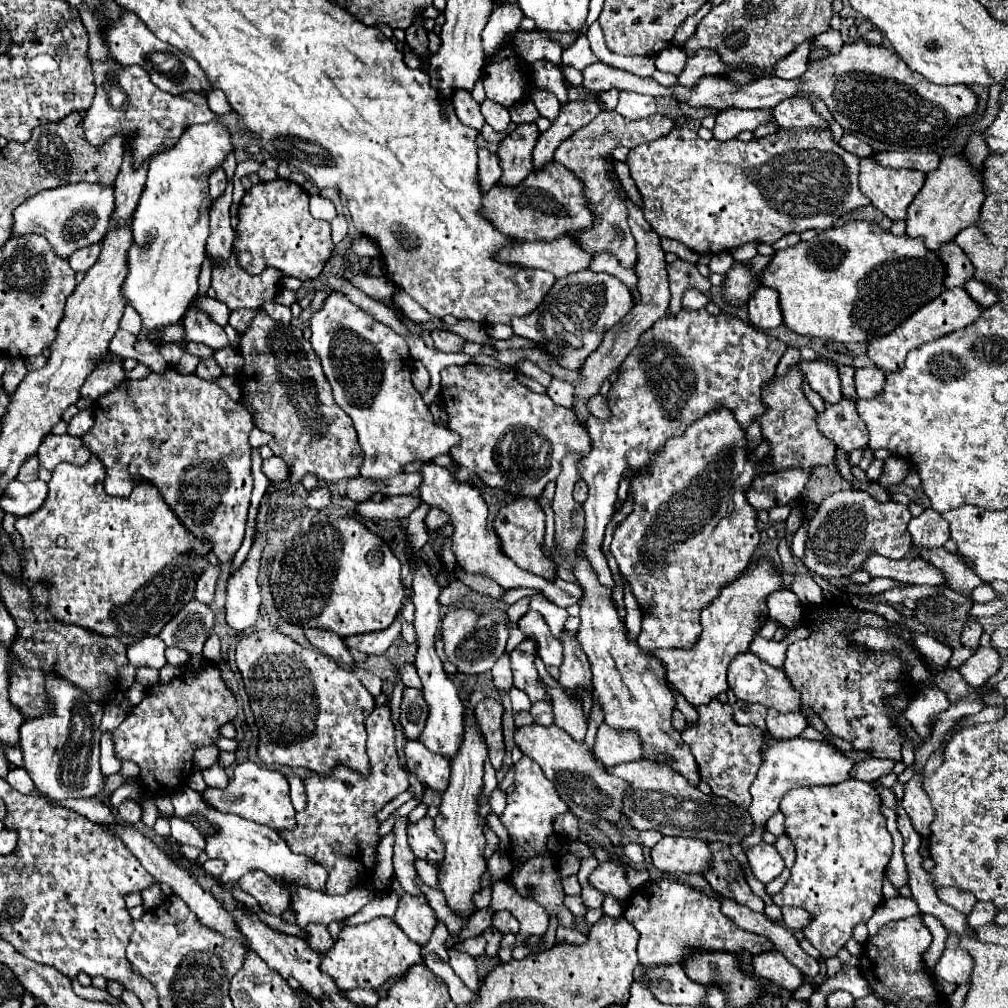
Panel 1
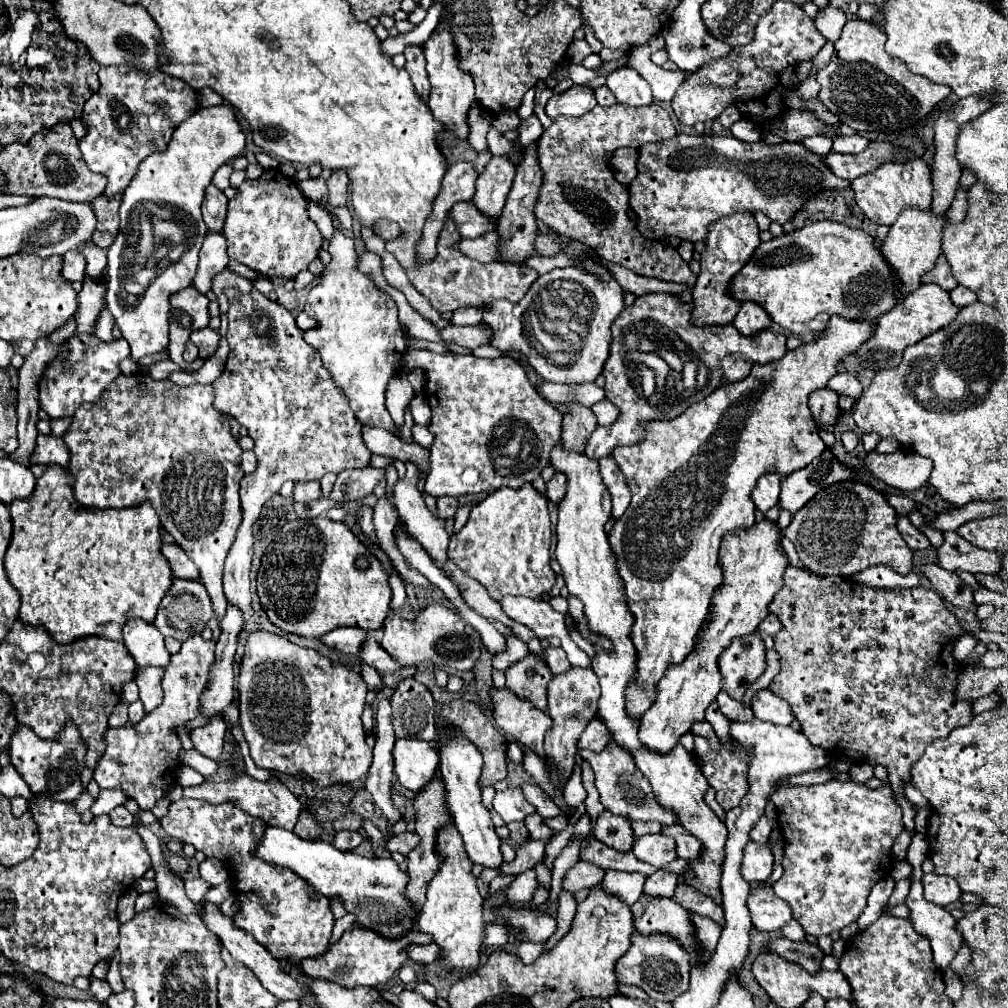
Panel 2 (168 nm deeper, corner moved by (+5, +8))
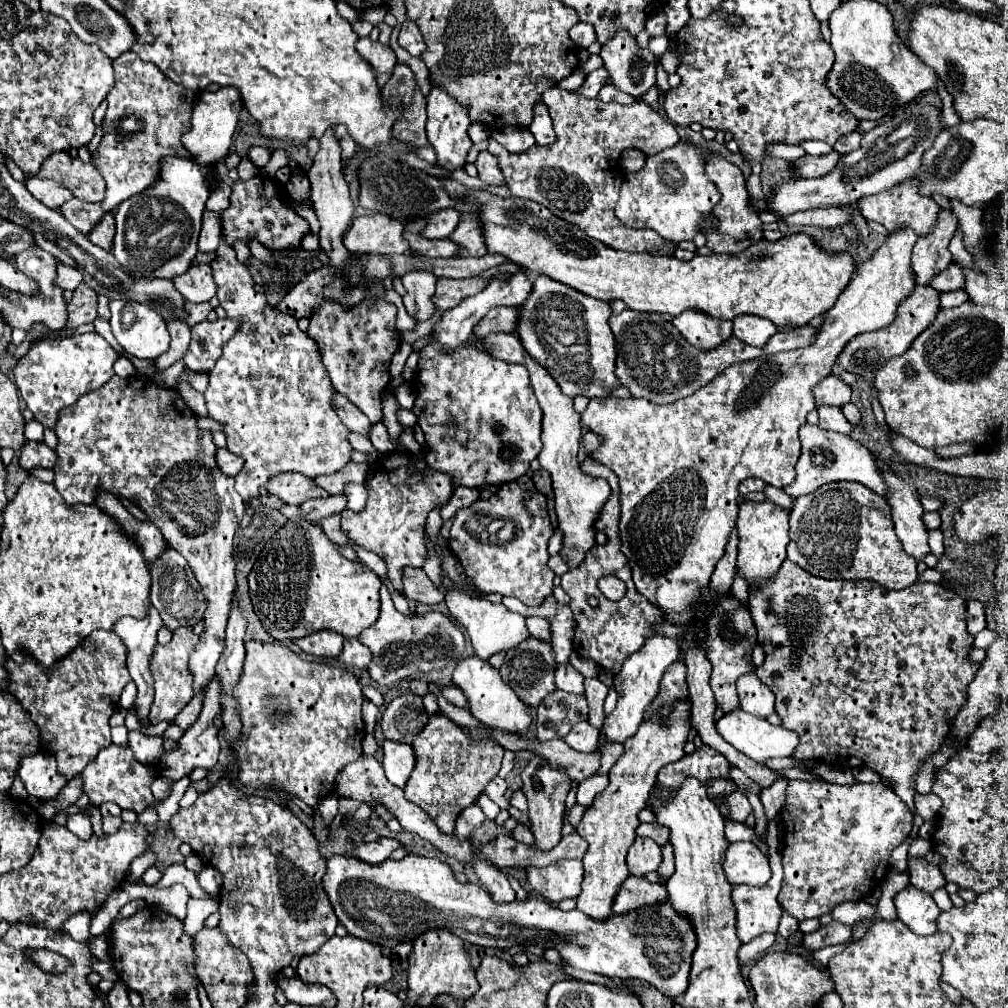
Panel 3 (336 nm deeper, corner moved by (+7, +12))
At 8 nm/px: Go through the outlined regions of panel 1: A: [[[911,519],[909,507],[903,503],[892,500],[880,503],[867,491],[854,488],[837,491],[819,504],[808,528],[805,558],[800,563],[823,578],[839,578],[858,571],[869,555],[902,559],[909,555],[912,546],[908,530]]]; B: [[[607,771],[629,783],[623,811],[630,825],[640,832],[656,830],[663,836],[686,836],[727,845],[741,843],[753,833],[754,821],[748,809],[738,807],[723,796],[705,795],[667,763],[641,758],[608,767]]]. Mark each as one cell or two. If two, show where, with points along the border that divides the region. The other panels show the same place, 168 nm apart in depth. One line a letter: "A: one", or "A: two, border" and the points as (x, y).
A: one
B: one

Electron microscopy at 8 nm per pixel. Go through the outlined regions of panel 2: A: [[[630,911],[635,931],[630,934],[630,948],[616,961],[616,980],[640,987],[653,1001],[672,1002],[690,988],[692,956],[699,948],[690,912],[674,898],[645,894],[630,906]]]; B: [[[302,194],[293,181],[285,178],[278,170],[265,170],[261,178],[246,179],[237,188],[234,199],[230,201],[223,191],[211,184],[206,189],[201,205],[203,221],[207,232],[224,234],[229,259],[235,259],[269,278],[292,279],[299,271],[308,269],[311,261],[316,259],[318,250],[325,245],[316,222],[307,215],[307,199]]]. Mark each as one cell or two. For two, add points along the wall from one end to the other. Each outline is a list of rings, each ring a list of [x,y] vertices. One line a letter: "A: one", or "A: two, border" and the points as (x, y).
A: two, border (635, 930), (643, 934), (670, 934), (691, 956)
B: two, border (228, 200), (225, 216), (222, 232)

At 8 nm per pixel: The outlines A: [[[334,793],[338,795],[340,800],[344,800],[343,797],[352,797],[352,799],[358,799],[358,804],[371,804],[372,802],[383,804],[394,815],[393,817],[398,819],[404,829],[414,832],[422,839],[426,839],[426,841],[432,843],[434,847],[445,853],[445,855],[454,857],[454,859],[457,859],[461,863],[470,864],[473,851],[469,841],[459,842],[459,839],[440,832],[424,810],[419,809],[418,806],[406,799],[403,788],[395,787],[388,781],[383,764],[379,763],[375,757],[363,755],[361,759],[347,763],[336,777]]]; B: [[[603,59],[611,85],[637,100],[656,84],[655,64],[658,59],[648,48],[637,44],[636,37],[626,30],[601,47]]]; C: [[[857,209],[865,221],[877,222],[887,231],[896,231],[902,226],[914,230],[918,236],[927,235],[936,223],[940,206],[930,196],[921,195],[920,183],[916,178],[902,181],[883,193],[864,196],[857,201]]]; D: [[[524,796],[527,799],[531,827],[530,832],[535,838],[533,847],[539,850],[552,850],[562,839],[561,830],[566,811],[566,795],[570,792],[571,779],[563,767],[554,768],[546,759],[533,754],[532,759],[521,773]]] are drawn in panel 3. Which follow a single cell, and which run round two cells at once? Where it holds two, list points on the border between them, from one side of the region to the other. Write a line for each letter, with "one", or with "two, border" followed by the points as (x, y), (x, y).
A: one
B: one
C: one
D: one

